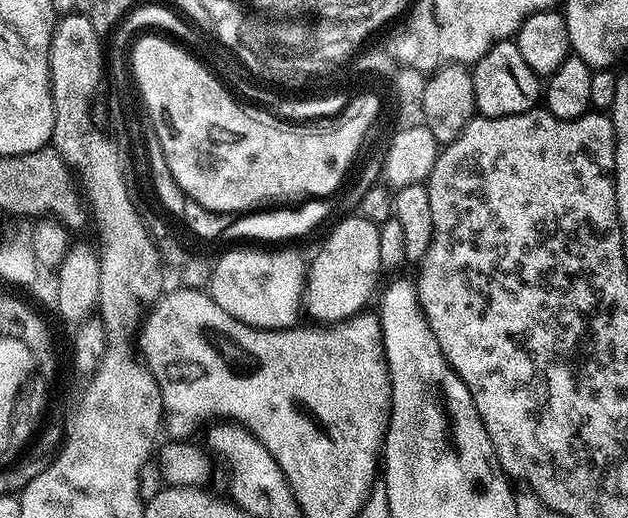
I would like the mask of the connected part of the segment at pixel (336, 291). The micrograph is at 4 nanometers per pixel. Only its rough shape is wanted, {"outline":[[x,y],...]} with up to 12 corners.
{"outline":[[345,217],[308,262],[303,309],[354,317],[378,292],[382,230]]}

